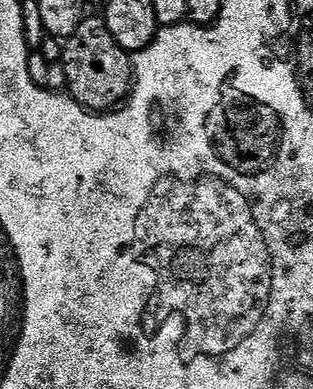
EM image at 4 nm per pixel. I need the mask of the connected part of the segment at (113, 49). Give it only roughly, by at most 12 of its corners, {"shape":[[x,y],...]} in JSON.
{"shape":[[85,17],[61,61],[70,97],[111,112],[133,89],[133,58],[102,17]]}

